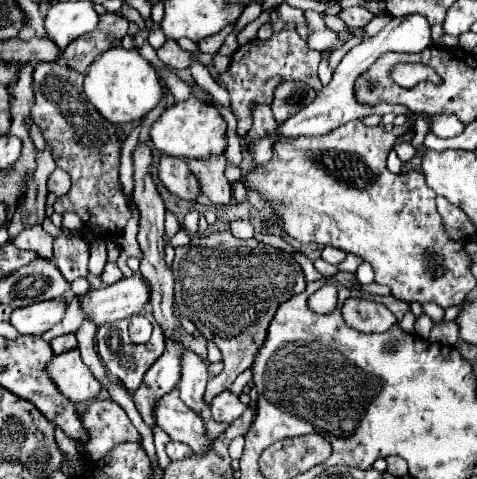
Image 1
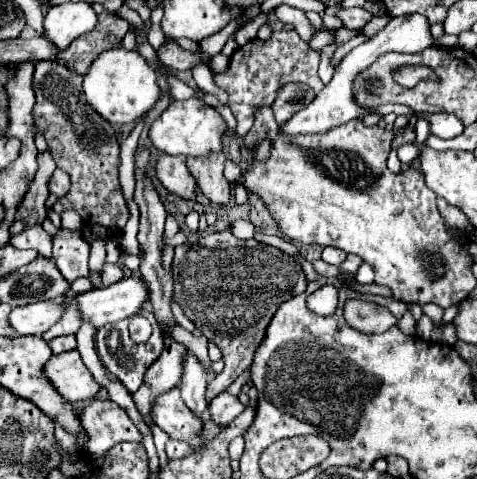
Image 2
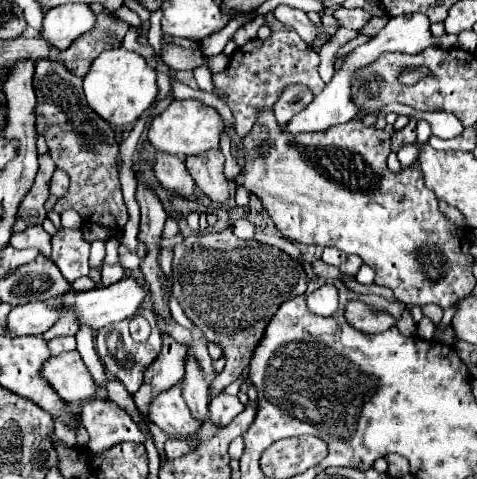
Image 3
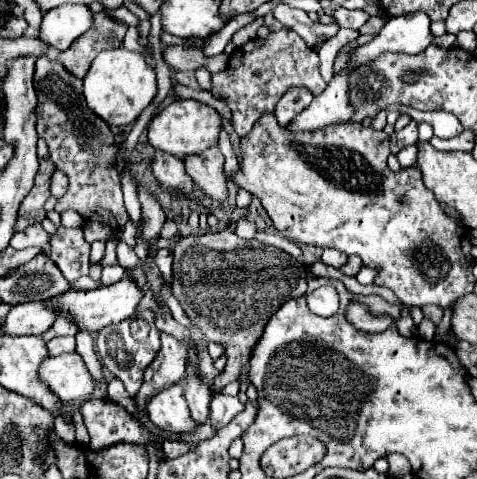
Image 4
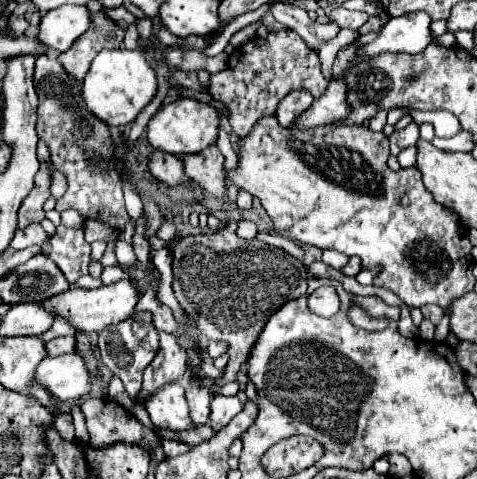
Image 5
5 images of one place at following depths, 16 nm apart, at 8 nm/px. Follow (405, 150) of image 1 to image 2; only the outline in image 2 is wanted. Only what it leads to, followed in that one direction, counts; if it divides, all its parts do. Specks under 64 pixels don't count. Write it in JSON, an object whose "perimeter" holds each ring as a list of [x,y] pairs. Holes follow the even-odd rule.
{"perimeter":[[[403,144],[396,150],[402,165],[409,165],[419,154],[419,149],[413,144]]]}

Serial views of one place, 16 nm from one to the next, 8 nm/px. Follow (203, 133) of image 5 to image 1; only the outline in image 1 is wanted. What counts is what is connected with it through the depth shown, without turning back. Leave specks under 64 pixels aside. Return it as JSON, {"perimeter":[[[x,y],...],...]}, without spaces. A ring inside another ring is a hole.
{"perimeter":[[[190,98],[184,102],[174,102],[150,128],[150,140],[162,154],[168,156],[182,156],[182,158],[204,158],[210,154],[224,152],[224,136],[226,136],[226,122],[220,112],[204,102]]]}

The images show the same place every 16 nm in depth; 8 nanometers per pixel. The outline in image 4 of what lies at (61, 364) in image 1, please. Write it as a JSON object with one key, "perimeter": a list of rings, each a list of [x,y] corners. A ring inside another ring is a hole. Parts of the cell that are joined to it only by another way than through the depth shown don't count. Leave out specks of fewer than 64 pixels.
{"perimeter":[[[78,352],[46,358],[38,368],[38,378],[62,402],[80,402],[92,394],[92,376]]]}

